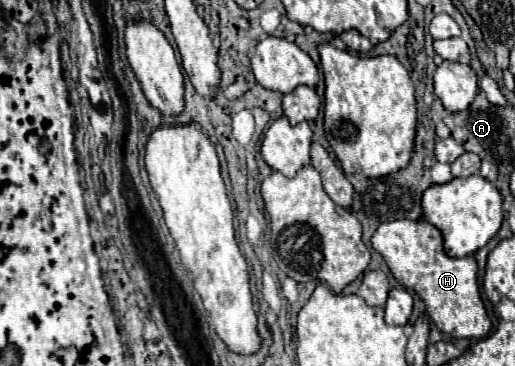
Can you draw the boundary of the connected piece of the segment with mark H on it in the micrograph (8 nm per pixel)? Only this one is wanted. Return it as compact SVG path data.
M407 218L383 222L373 232L371 244L383 256L395 280L411 288L425 302L427 314L443 334L451 338L483 338L489 334L491 320L479 294L475 258L449 258L443 252L441 232L433 224Z

